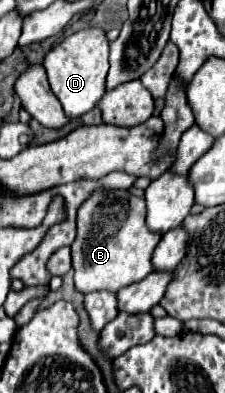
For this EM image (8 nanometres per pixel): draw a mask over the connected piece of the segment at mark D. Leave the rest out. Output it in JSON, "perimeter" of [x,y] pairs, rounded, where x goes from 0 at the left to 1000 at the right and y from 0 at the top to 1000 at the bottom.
{"perimeter":[[[440,71],[351,76],[316,87],[236,127],[218,127],[218,137],[200,142],[191,168],[209,178],[227,229],[262,249],[307,305],[396,285],[467,239],[467,193],[484,178],[476,142],[484,142],[484,107],[467,97],[467,81]]]}

